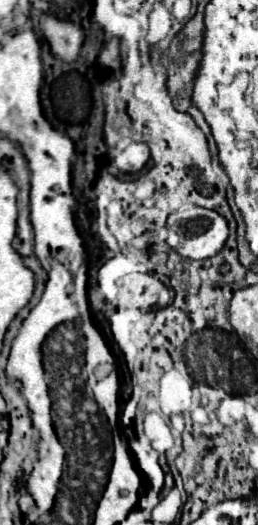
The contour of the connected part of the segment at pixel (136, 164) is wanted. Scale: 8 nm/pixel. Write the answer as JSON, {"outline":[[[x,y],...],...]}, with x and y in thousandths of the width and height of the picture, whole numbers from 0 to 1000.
{"outline":[[[550,270],[504,274],[481,290],[465,290],[465,293],[442,301],[457,324],[465,324],[465,328],[496,328],[496,331],[543,328],[543,324],[566,316],[574,305],[581,305],[581,286],[574,286],[574,278],[550,274]]]}

